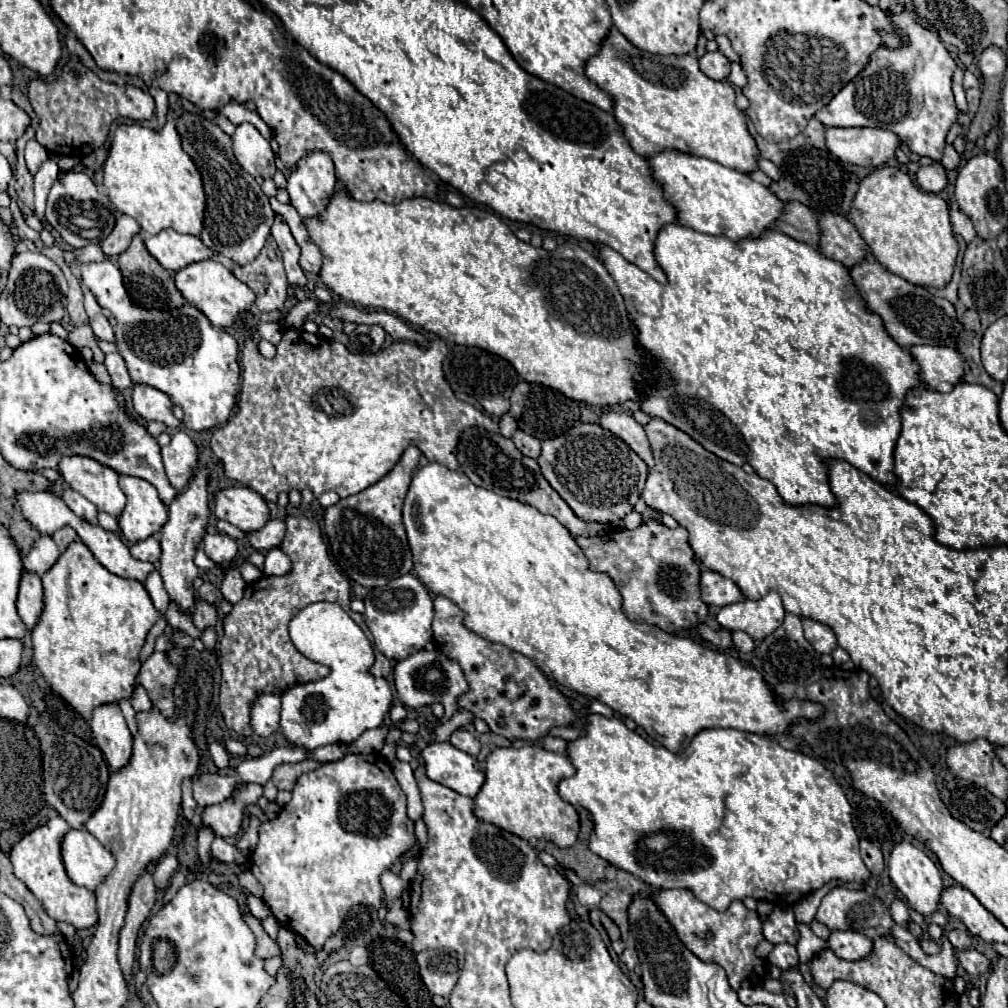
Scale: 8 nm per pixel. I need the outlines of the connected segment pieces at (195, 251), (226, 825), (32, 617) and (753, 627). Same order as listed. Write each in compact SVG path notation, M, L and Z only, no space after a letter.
M162 230L156 236L144 240L148 252L168 270L180 270L188 264L210 260L216 256L198 236L178 234L174 230Z
M248 784L244 790L234 790L234 798L228 798L216 806L206 806L202 820L206 826L214 830L216 836L234 838L240 832L242 808L246 804L258 802L260 796L262 796L262 786Z
M24 572L20 580L20 592L18 592L18 614L28 630L34 630L42 610L44 610L44 588L36 574Z
M768 592L760 600L746 600L724 606L718 612L718 622L728 630L742 630L754 640L772 634L784 622L784 606L778 592Z

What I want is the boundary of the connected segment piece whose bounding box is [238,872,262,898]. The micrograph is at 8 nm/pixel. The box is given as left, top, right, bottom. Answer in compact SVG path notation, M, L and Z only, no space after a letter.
M244 872L244 874L240 874L238 878L240 878L240 884L242 884L248 892L252 892L256 898L260 898L260 896L262 896L262 888L260 888L258 880L256 880L250 872Z

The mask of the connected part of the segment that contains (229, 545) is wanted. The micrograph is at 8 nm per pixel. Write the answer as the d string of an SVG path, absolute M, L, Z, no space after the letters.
M206 534L202 538L202 546L204 552L220 566L220 568L228 568L236 556L236 542L234 538L230 538L228 534Z

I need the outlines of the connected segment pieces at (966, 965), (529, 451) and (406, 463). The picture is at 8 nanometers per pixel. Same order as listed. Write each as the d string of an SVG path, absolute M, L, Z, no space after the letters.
M970 948L970 950L964 950L964 952L958 954L958 962L962 964L962 968L964 968L970 976L976 976L976 974L988 972L994 960L990 960L988 956L976 952L974 948Z
M518 430L518 432L512 436L512 442L516 444L516 448L518 448L524 456L530 456L530 458L538 458L538 456L540 456L540 440L536 440L536 438L530 436L530 434L524 434L522 430Z
M410 446L402 454L400 462L380 482L326 508L324 520L332 556L338 568L362 586L384 586L390 580L400 578L412 570L412 554L402 524L402 504L410 488L412 474L418 468L418 460L418 448Z

